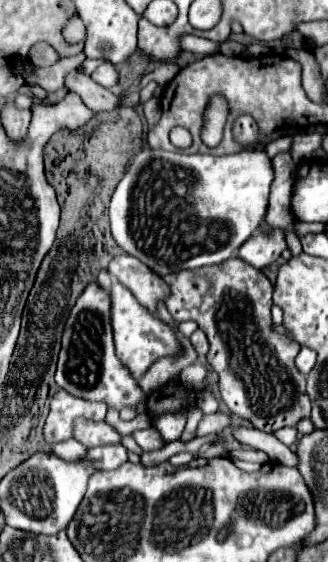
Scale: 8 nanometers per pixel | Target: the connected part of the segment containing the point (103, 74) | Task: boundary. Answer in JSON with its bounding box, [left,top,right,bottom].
[92,63,118,87]

